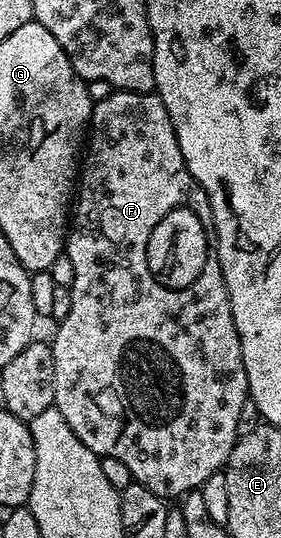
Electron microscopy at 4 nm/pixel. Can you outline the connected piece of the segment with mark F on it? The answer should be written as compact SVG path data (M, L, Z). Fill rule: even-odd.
M114 90L102 101L93 105L88 125L88 147L84 152L84 163L80 168L80 183L76 188L76 203L72 208L72 223L68 228L68 235L64 241L64 255L72 258L71 305L69 313L63 321L56 324L54 340L50 344L52 358L54 359L54 407L64 414L64 422L72 426L76 438L88 446L88 450L95 452L99 458L120 458L128 470L132 470L135 481L142 484L152 494L163 498L181 498L187 492L201 489L212 474L223 471L226 460L234 449L234 441L238 439L236 422L239 421L240 408L248 397L246 390L246 375L244 374L244 362L240 350L240 338L236 334L236 322L232 318L232 306L230 297L226 295L226 283L220 266L220 258L212 257L211 265L200 269L202 280L194 280L187 288L169 288L169 283L154 284L150 280L150 272L146 268L152 268L150 256L152 254L151 243L159 236L160 229L154 228L150 232L150 224L158 220L158 216L166 216L178 200L203 200L206 191L202 189L192 178L192 174L186 168L184 154L180 154L180 142L176 142L176 130L172 126L172 118L168 118L168 110L164 102L154 92L128 92Z

